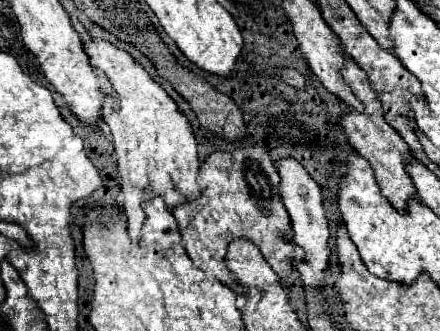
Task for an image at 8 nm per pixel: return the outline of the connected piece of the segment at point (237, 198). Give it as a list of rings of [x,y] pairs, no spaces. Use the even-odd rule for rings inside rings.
[[[244,146],[236,152],[210,154],[200,168],[200,186],[202,196],[186,206],[174,208],[172,214],[180,226],[182,244],[188,256],[210,276],[210,282],[220,282],[236,294],[244,292],[224,260],[228,244],[238,238],[256,244],[264,260],[280,278],[294,272],[294,260],[304,260],[304,252],[292,242],[290,216],[280,200],[278,170],[262,146]]]

